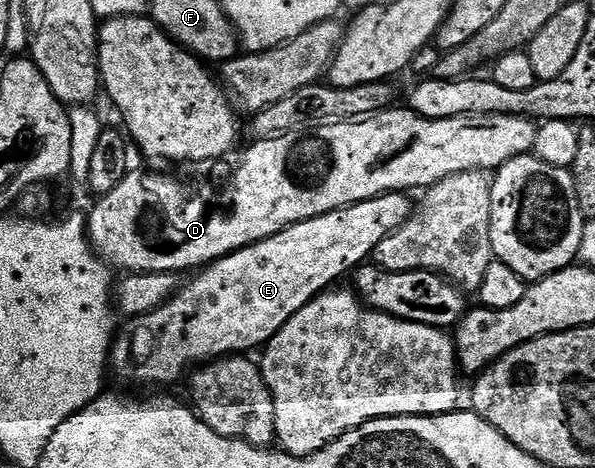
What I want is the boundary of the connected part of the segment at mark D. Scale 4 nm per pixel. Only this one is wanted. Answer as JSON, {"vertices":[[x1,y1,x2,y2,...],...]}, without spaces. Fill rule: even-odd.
{"vertices":[[389,107,383,113,378,113,374,117,365,117,362,121,343,121,333,125,313,125,306,129,294,129,290,133,281,133,278,137,266,137,257,140,256,145,252,145,244,153,244,158,240,161,240,166,232,173,232,178,228,181,228,186,224,190,220,189,200,189,195,193,192,185,188,181,179,181,176,177,171,177,168,173,151,173,148,169,133,168,129,171,120,183,109,194,101,196,93,207,92,213,87,214,88,219,88,240,101,261,113,270,128,269,129,274,134,273,174,273,183,274,183,269,199,270,207,267,213,261,228,256,229,253,237,253,239,249,245,249,248,245,253,245,259,241,270,239,278,235,291,225,297,225,303,221,314,219,318,215,326,215,335,209,344,209,347,205,357,205,359,201,369,201,375,197,382,196,383,193,398,193,401,191,423,191,429,185,437,185,442,179,450,175,459,173,474,173,477,171,496,171,501,165,507,163,515,157,524,154,531,154,536,147,536,132,538,125,533,118,521,117,519,113,495,113,494,115,465,115,463,117,451,117,450,119,426,119,419,117,407,107]]}

